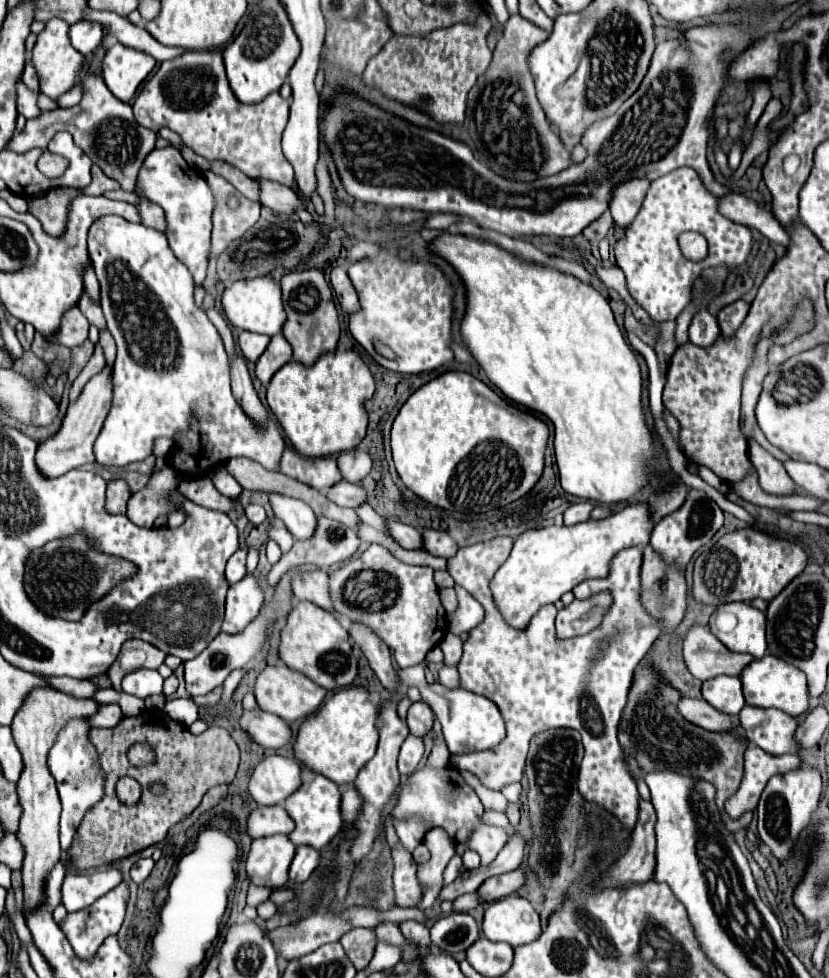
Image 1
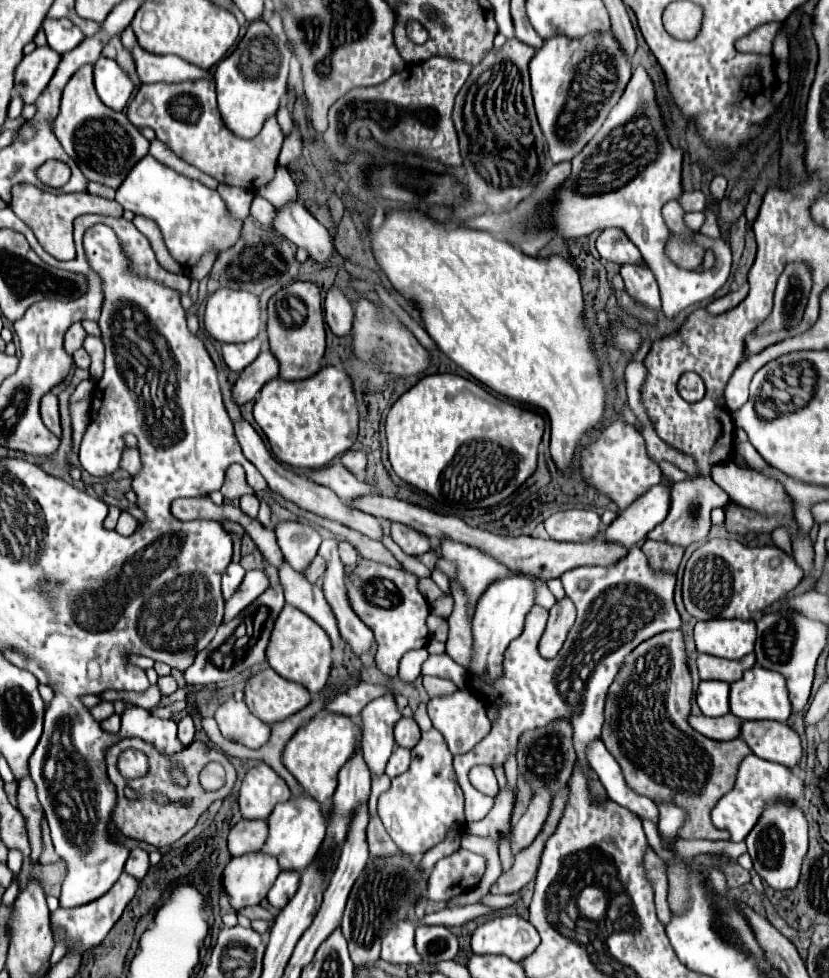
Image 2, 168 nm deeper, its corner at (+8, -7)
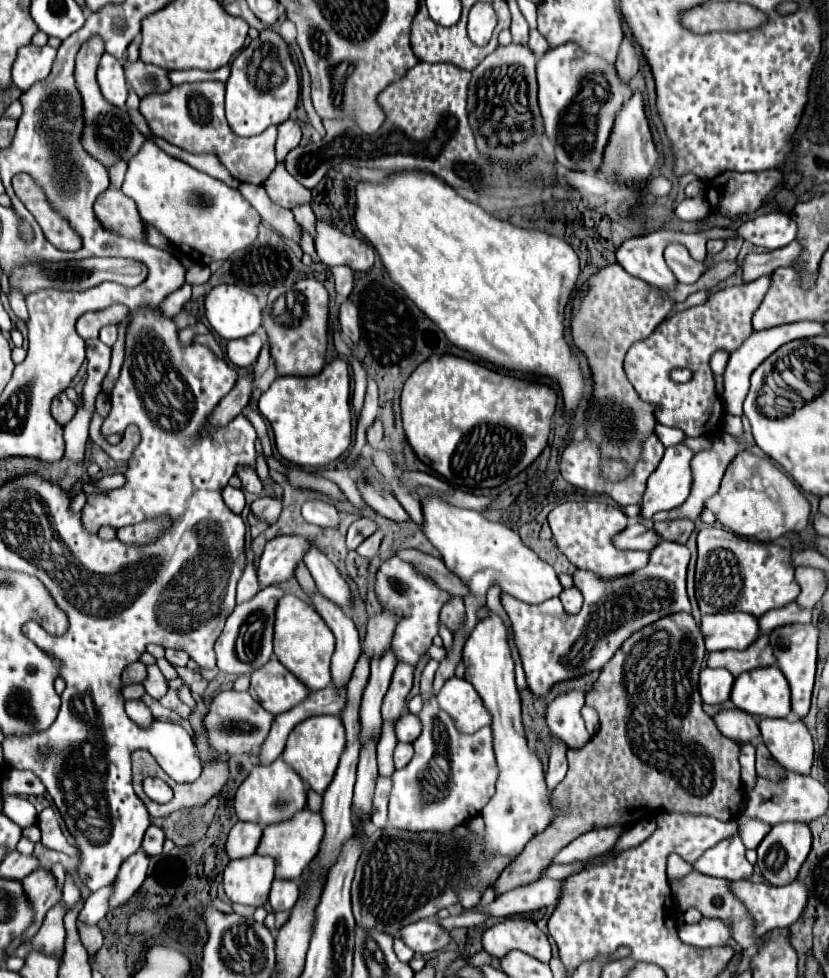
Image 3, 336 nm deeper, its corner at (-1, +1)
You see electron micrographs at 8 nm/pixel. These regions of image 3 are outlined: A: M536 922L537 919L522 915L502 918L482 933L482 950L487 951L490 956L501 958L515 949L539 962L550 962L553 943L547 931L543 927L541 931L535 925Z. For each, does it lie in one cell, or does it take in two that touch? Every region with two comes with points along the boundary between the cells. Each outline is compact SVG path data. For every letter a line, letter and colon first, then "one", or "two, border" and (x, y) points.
A: one

